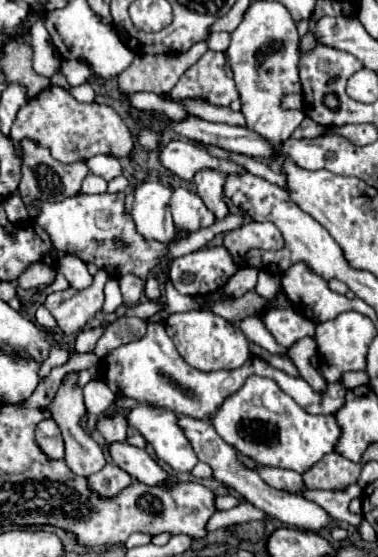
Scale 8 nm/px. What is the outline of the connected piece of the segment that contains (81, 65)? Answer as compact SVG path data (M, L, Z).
M63 60L61 62L61 74L65 76L65 80L71 84L71 86L77 86L77 84L83 84L89 80L91 76L91 70L85 62L81 60Z

